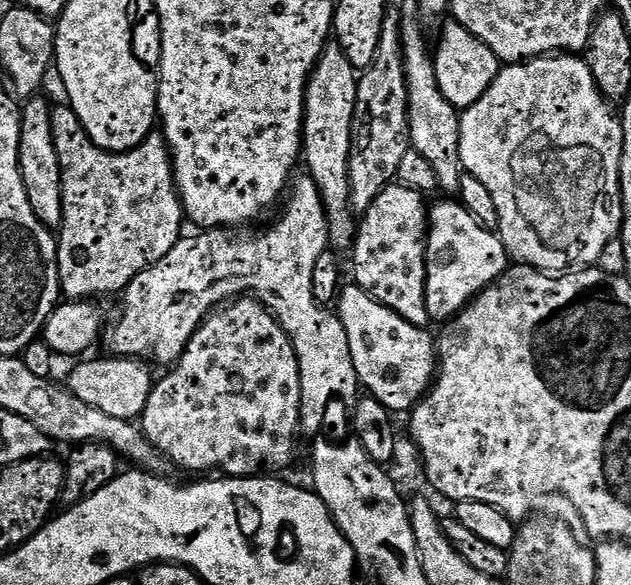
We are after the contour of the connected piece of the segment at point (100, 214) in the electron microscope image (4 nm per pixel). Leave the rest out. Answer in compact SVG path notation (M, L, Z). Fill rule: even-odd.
M67 104L53 105L51 127L54 128L54 148L58 148L58 160L62 172L62 212L64 223L58 228L58 272L60 273L60 293L68 300L92 300L95 294L116 294L119 295L134 280L134 276L141 274L147 266L154 265L182 236L180 230L186 226L184 208L180 204L180 196L176 189L176 180L172 172L172 156L168 152L168 144L164 140L163 133L153 132L141 146L135 146L133 150L124 150L120 154L112 154L109 150L98 148L86 132L84 125L78 120L72 107Z

